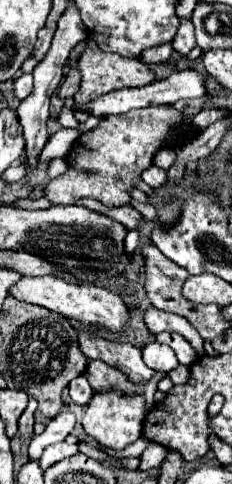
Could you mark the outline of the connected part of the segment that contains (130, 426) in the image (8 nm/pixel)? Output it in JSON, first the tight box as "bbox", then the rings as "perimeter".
{"bbox":[82,388,146,450],"perimeter":[[[110,388],[104,392],[96,392],[92,396],[92,400],[86,404],[84,410],[84,418],[82,418],[82,428],[88,436],[96,438],[102,446],[112,448],[112,450],[122,450],[126,448],[130,442],[140,438],[140,430],[142,430],[142,422],[144,422],[144,412],[146,408],[146,400],[142,394],[124,394],[120,388]]]}

